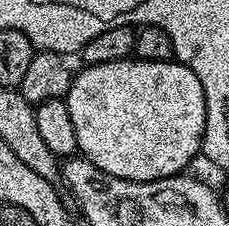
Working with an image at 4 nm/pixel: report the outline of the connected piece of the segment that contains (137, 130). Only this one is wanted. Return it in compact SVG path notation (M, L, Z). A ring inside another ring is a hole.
M128 58L117 62L89 64L80 67L80 69L80 72L78 69L74 73L71 88L65 99L69 106L69 114L73 117L73 130L77 134L77 146L84 160L93 162L93 166L97 166L110 176L125 178L133 182L149 182L150 180L160 180L161 178L180 175L188 167L191 159L201 152L203 131L205 130L205 114L207 113L205 110L205 94L201 90L201 78L197 78L197 74L193 74L193 70L189 70L189 66L179 63L174 58L165 62L145 62L144 60Z

